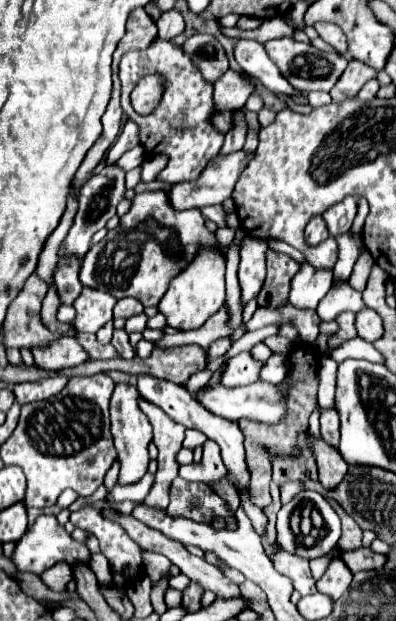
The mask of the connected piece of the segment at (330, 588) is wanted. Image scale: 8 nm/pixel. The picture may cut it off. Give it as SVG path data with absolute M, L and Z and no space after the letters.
M334 558L326 570L326 574L316 582L318 592L324 596L330 596L332 600L338 600L350 586L352 572L346 568L346 564L340 558Z

